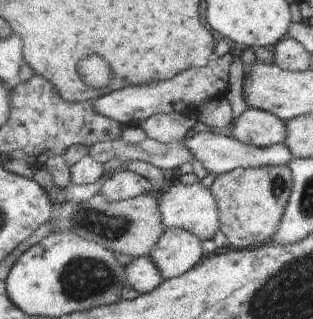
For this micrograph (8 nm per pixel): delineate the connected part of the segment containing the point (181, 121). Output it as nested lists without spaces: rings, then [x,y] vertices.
[[[158,113],[138,125],[144,129],[148,138],[170,145],[178,141],[184,142],[198,125],[198,120],[189,113]]]

